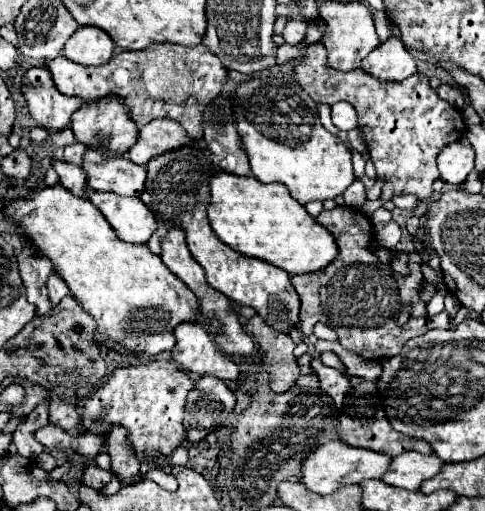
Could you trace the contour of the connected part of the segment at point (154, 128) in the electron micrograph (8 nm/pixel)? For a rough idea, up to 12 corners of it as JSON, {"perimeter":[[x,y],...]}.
{"perimeter":[[154,119],[140,129],[124,155],[146,165],[154,155],[190,145],[172,119]]}

